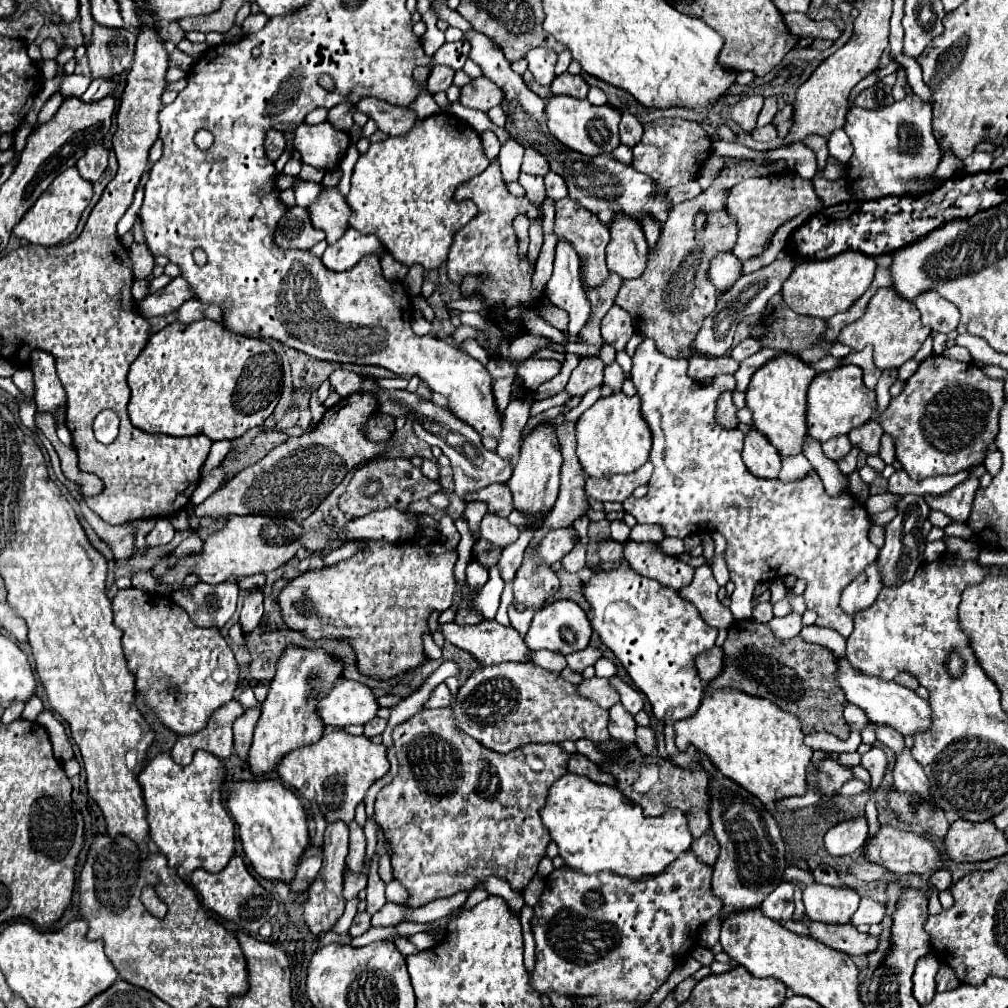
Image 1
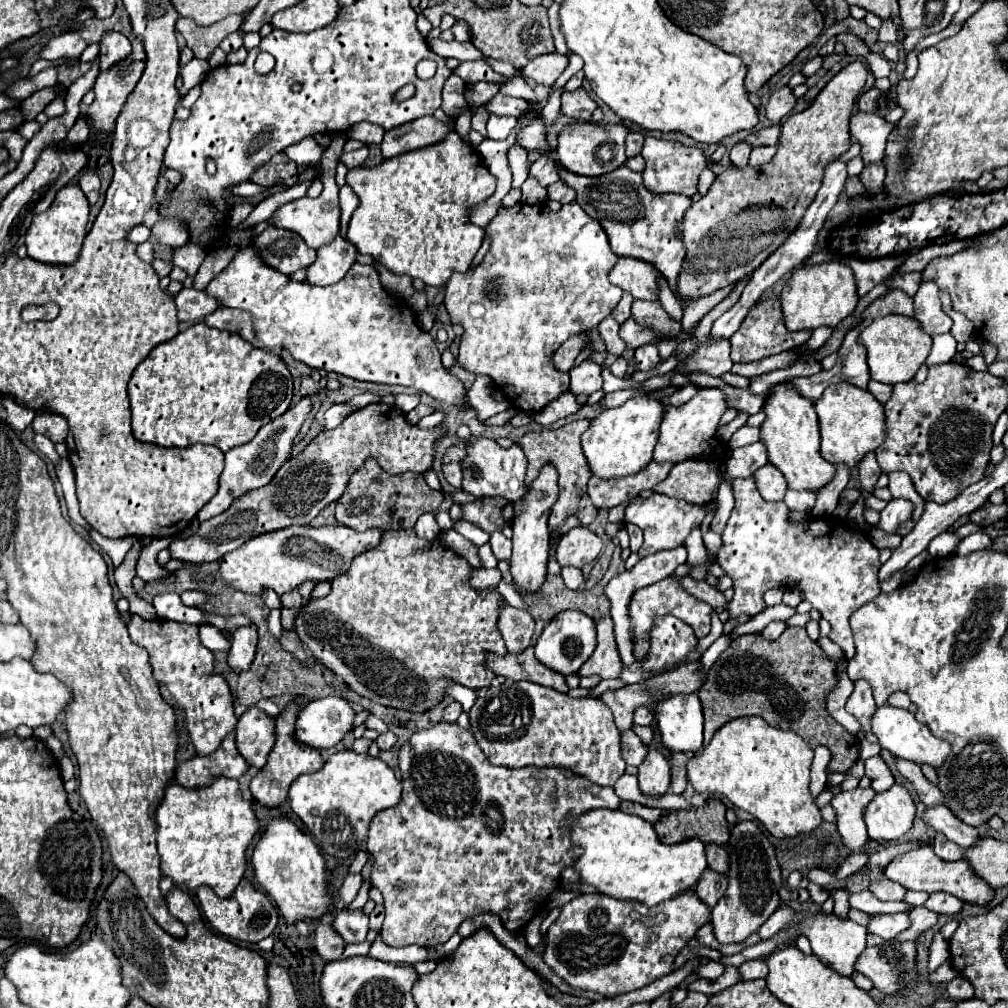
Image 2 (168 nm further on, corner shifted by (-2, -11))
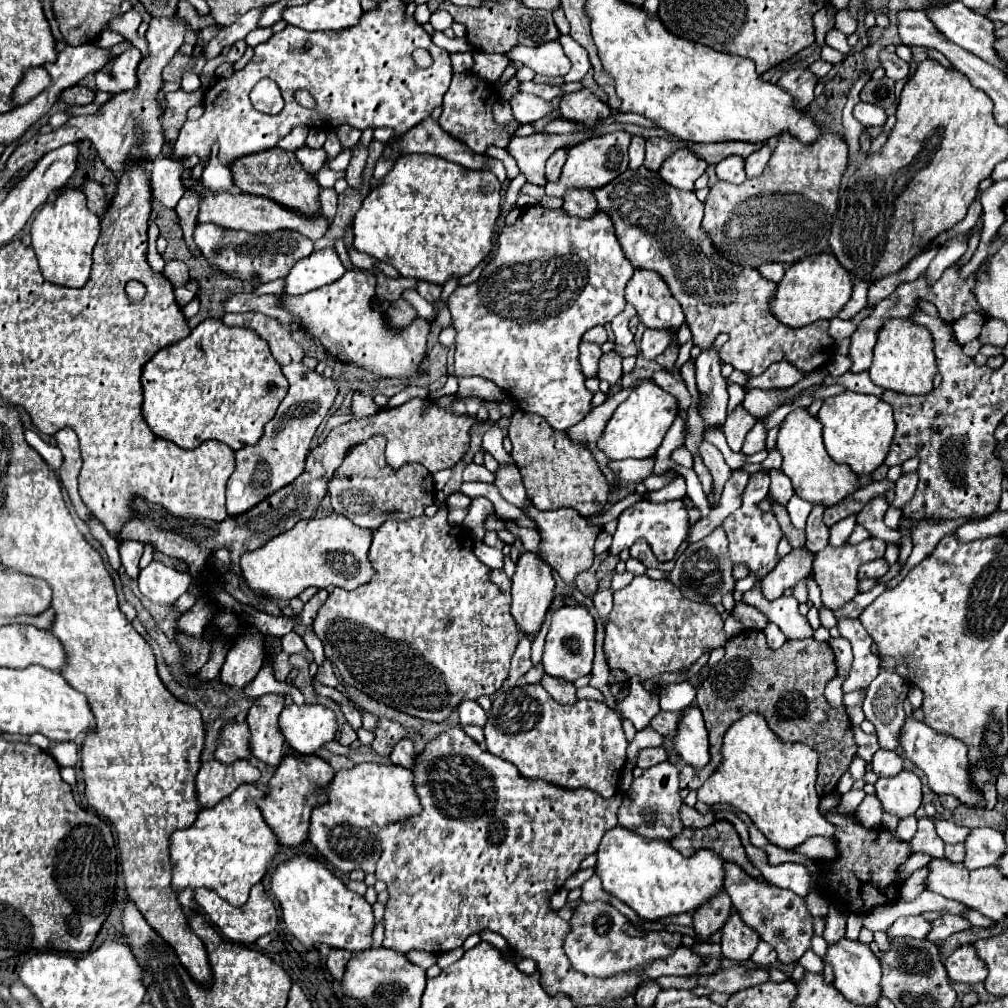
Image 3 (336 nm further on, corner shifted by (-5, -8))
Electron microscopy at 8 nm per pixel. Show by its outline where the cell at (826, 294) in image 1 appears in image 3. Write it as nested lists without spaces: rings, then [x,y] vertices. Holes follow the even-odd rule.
[[[819,253],[793,263],[785,271],[781,283],[777,285],[775,299],[771,301],[771,311],[781,323],[797,329],[811,325],[819,319],[837,317],[839,311],[851,299],[851,293],[853,293],[853,279],[849,271],[835,259],[833,253]]]

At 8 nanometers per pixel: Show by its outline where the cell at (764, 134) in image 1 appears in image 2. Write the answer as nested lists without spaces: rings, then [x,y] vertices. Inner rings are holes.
[[[760,146],[760,148],[754,148],[752,154],[750,154],[750,166],[756,168],[756,166],[762,166],[762,164],[770,162],[772,156],[774,156],[774,152],[776,152],[774,146]]]

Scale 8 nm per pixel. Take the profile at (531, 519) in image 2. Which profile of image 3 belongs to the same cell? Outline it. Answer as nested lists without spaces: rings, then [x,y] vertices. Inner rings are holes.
[[[523,551],[521,557],[517,559],[517,569],[513,575],[513,585],[511,585],[511,613],[517,619],[517,627],[525,635],[533,635],[539,631],[545,613],[553,601],[553,589],[555,589],[555,579],[553,579],[553,569],[535,553],[535,551]]]

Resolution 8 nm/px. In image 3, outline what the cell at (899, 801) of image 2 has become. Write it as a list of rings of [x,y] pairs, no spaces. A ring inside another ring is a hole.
[[[901,771],[895,777],[881,777],[875,789],[883,813],[895,815],[897,819],[915,815],[921,807],[921,781],[911,771]]]

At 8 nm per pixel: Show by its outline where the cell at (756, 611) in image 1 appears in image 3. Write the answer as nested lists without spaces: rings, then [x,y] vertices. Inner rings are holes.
[[[769,623],[769,625],[763,629],[763,633],[765,633],[765,637],[767,637],[767,645],[771,645],[773,649],[779,649],[779,647],[787,641],[787,637],[783,635],[783,631],[781,631],[775,623]]]

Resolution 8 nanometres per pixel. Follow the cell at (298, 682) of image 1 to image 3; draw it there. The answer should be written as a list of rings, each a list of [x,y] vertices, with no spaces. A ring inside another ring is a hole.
[[[285,755],[279,763],[275,775],[271,777],[265,797],[257,801],[265,823],[275,831],[279,843],[283,845],[301,845],[307,839],[309,815],[311,809],[319,803],[325,803],[321,787],[333,779],[333,767],[317,755]]]

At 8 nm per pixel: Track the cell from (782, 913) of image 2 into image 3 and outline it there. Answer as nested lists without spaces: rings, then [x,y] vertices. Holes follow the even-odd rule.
[[[759,941],[759,945],[757,945],[757,949],[755,949],[755,953],[753,953],[751,959],[753,959],[757,965],[771,965],[771,963],[775,963],[777,953],[775,953],[775,949],[773,949],[769,943]]]

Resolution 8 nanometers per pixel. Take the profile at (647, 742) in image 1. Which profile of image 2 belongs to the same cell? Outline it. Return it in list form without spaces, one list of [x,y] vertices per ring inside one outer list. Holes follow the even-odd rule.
[[[650,750],[638,768],[638,788],[644,796],[664,796],[668,792],[670,766],[658,750]]]

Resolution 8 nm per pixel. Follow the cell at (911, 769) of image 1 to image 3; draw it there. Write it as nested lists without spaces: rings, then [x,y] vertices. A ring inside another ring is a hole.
[[[991,827],[973,829],[963,843],[965,843],[965,851],[967,851],[963,865],[967,869],[995,865],[997,859],[1005,853],[1003,833],[999,833],[997,829],[991,829]]]

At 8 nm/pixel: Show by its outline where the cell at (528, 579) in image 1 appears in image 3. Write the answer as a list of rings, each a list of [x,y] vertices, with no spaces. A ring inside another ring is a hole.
[[[517,411],[511,417],[511,457],[519,465],[527,497],[535,507],[573,507],[583,517],[601,513],[607,505],[607,479],[599,469],[587,443],[573,441],[567,431],[555,431],[543,417]]]

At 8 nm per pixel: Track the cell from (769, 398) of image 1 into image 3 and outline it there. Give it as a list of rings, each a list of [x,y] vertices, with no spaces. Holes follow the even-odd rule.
[[[799,407],[783,419],[779,427],[779,437],[777,437],[777,449],[783,457],[781,471],[793,481],[795,493],[811,503],[835,505],[859,487],[857,475],[851,471],[851,467],[837,465],[827,455],[823,447],[823,437],[821,437],[821,423],[817,417],[809,413],[807,407]]]

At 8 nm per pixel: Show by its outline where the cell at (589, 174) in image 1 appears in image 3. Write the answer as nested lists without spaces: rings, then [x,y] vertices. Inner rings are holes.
[[[639,167],[637,171],[627,169],[611,183],[591,191],[597,199],[599,211],[607,213],[615,225],[615,235],[619,239],[619,245],[623,249],[623,255],[631,261],[635,269],[651,269],[659,271],[663,275],[665,283],[669,285],[673,297],[681,303],[687,325],[693,333],[693,343],[701,349],[707,349],[715,337],[725,331],[729,333],[729,341],[719,349],[719,357],[723,363],[731,363],[735,369],[745,371],[749,377],[761,375],[771,363],[775,361],[789,361],[795,367],[803,371],[811,371],[827,363],[833,355],[835,341],[829,337],[827,327],[829,321],[817,321],[807,325],[807,329],[791,329],[783,325],[773,313],[771,313],[771,299],[775,295],[777,283],[763,279],[757,269],[741,269],[739,265],[729,263],[723,259],[713,247],[711,241],[707,241],[705,233],[701,231],[701,219],[703,219],[703,203],[695,197],[691,191],[679,191],[663,179],[655,171],[649,171],[645,167]]]

